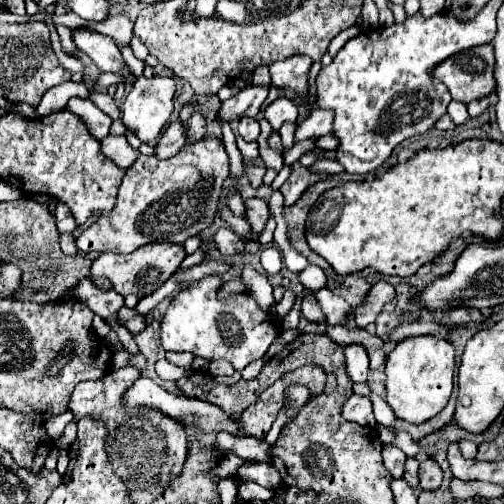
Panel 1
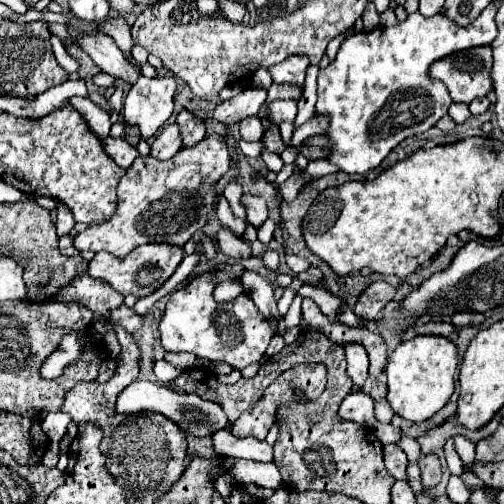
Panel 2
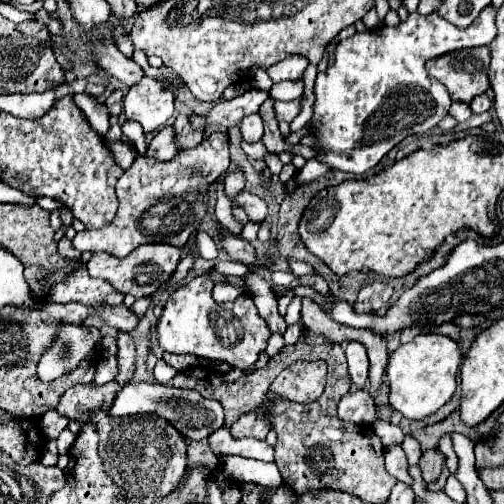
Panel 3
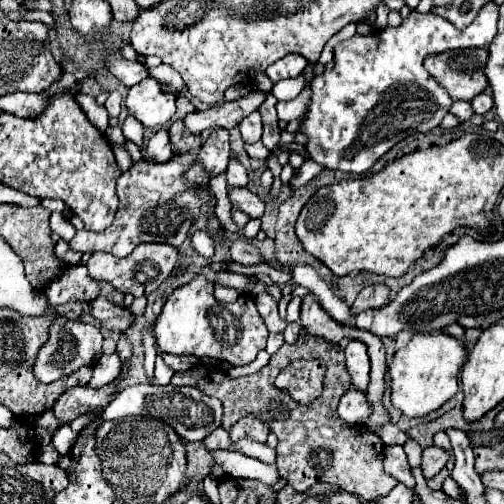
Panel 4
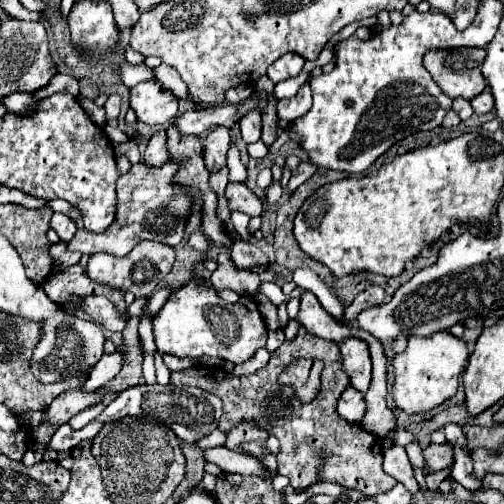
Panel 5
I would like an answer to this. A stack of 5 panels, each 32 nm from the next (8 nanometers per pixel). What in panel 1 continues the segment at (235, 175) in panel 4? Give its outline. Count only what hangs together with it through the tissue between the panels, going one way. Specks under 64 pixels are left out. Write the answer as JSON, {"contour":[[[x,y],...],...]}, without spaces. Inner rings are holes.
{"contour":[[[230,188],[230,190],[226,192],[226,200],[228,200],[228,206],[230,206],[230,210],[232,210],[236,216],[246,216],[246,214],[244,214],[242,196],[240,196],[238,188]]]}

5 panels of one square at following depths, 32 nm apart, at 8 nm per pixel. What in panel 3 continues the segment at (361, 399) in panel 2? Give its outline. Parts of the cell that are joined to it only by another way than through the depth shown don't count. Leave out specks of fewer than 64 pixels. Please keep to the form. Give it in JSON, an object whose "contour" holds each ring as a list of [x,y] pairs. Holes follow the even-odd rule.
{"contour":[[[352,386],[350,392],[338,404],[338,416],[344,422],[368,426],[376,416],[376,406],[374,406],[372,398],[368,396],[368,392]]]}

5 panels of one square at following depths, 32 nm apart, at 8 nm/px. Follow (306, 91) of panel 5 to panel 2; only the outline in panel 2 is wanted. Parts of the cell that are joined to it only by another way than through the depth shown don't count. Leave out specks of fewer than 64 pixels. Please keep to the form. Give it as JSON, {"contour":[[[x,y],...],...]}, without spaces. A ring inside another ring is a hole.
{"contour":[[[274,100],[268,108],[270,108],[268,116],[276,124],[280,124],[282,120],[292,122],[296,118],[296,114],[298,114],[298,102],[296,100]]]}

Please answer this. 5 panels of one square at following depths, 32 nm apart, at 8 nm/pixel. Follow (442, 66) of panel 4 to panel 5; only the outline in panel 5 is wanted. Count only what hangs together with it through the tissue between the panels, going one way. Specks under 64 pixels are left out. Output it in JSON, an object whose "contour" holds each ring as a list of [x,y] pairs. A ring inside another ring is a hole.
{"contour":[[[446,48],[428,50],[424,66],[450,98],[472,100],[486,88],[486,80],[480,72],[486,52],[482,48]]]}

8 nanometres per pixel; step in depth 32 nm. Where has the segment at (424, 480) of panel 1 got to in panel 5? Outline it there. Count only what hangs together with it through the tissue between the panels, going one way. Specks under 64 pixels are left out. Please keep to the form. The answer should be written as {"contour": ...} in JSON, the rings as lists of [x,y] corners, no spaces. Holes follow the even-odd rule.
{"contour":[[[452,442],[430,444],[430,446],[424,450],[424,458],[426,458],[426,472],[438,472],[438,470],[442,470],[442,468],[452,466],[452,460],[454,460]]]}

